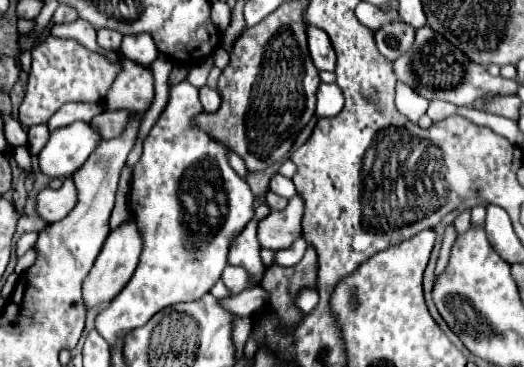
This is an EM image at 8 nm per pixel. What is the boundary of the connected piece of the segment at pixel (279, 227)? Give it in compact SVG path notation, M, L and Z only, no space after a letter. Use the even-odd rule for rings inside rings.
M291 198L285 210L275 210L259 222L259 244L269 250L285 250L302 236L303 200Z

